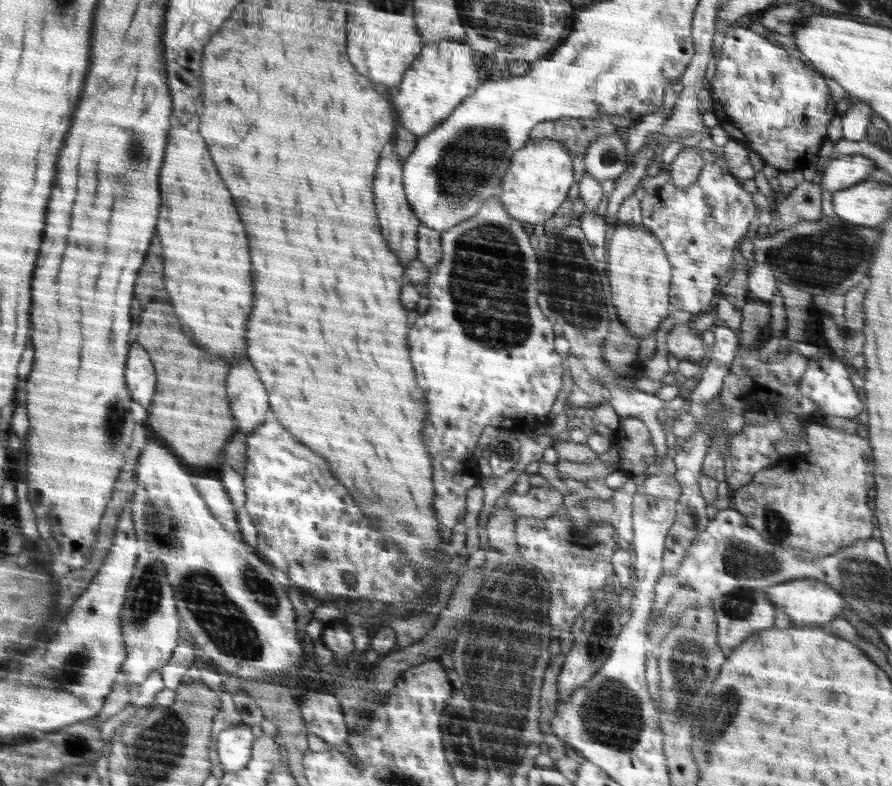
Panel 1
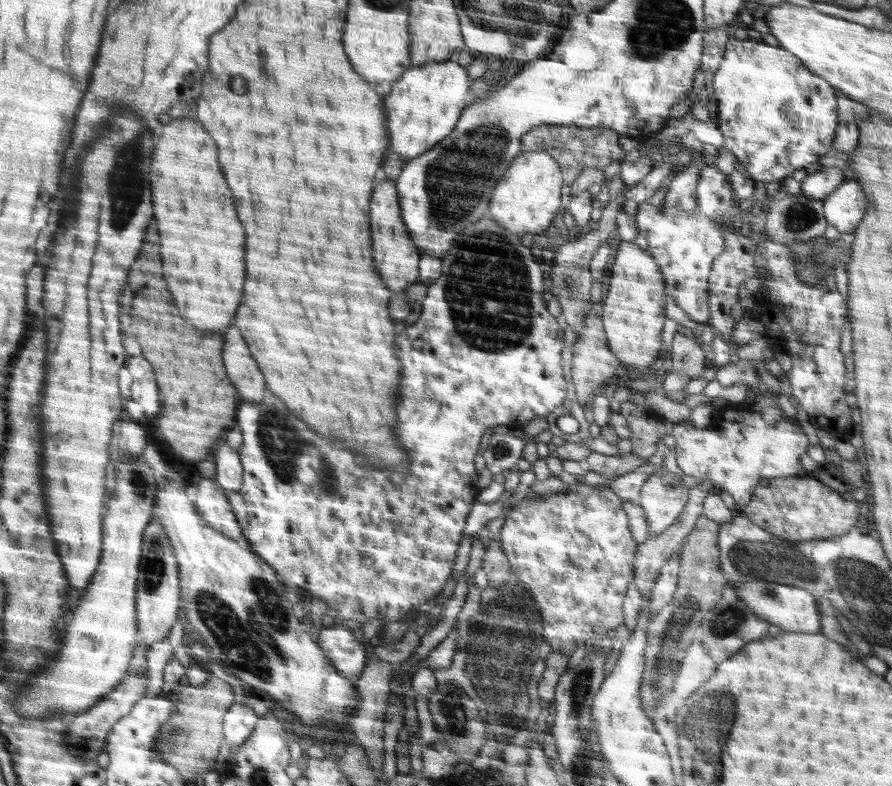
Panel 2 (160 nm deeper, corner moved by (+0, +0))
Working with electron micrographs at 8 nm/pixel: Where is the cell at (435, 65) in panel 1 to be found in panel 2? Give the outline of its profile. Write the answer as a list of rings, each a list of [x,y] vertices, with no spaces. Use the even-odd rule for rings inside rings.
[[[455,50],[453,56],[442,63],[410,66],[397,81],[392,82],[391,92],[385,96],[390,150],[399,154],[404,163],[421,156],[448,137],[464,112],[464,98],[471,84],[466,70],[456,64],[459,51]]]

